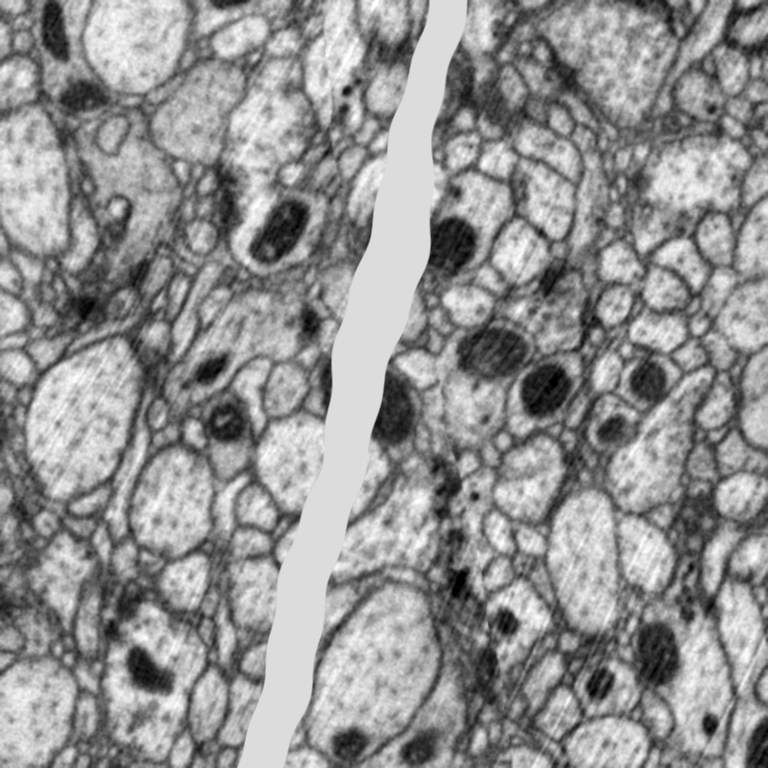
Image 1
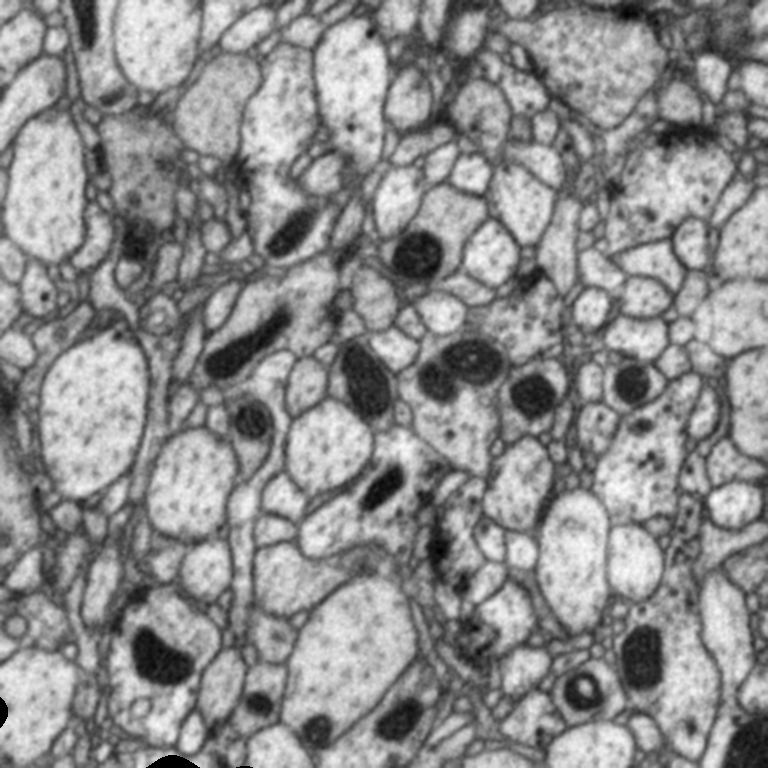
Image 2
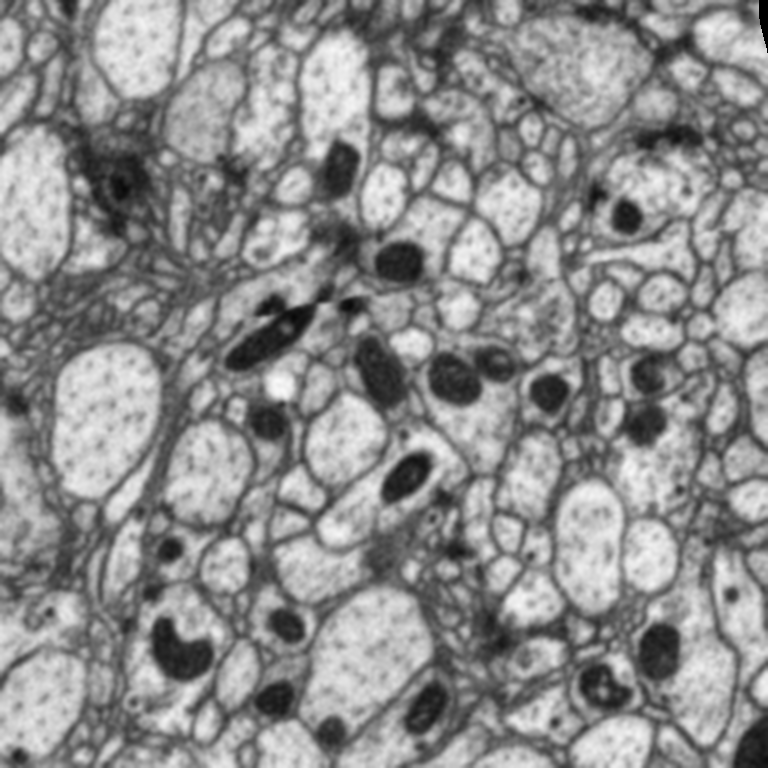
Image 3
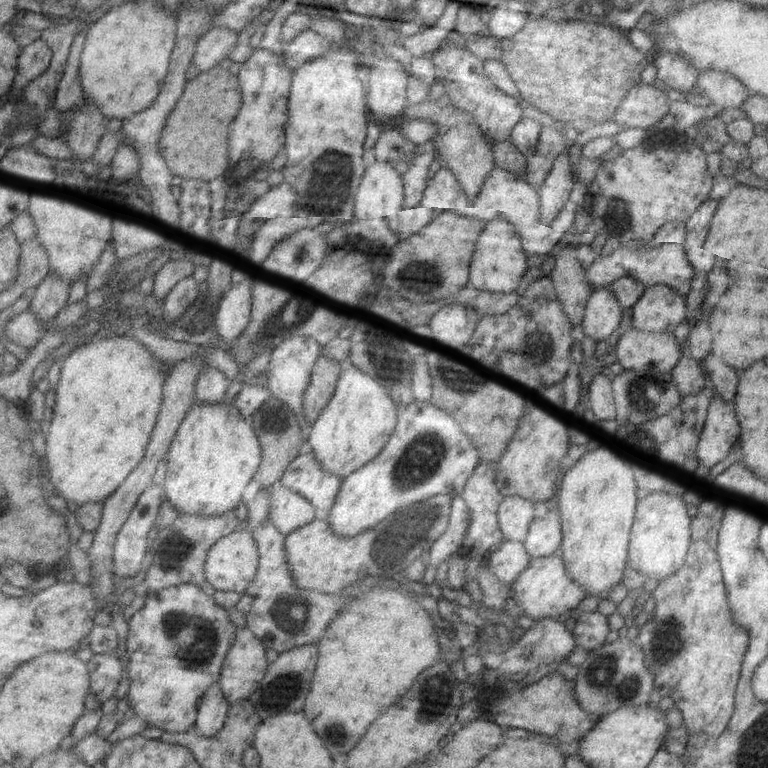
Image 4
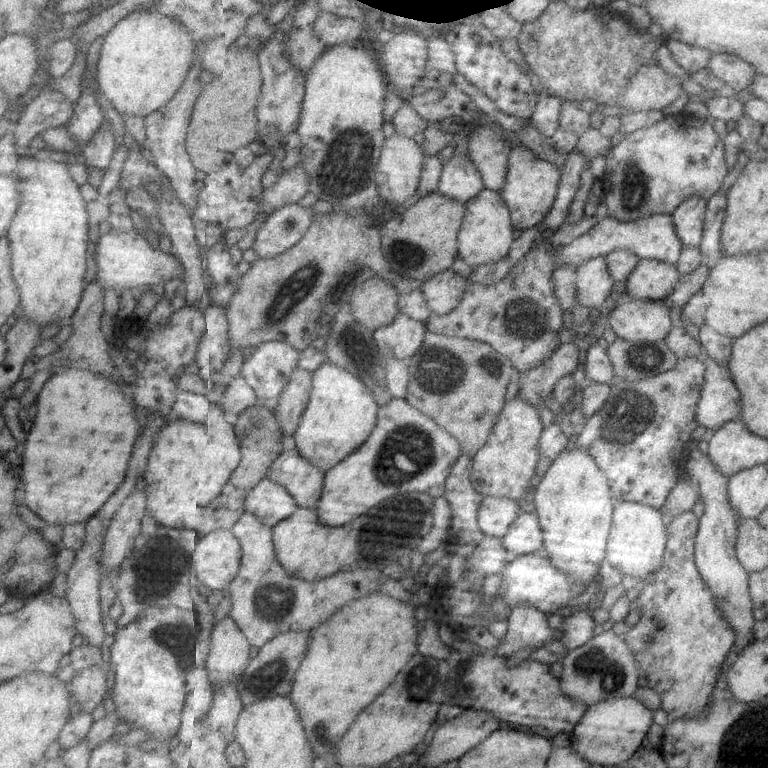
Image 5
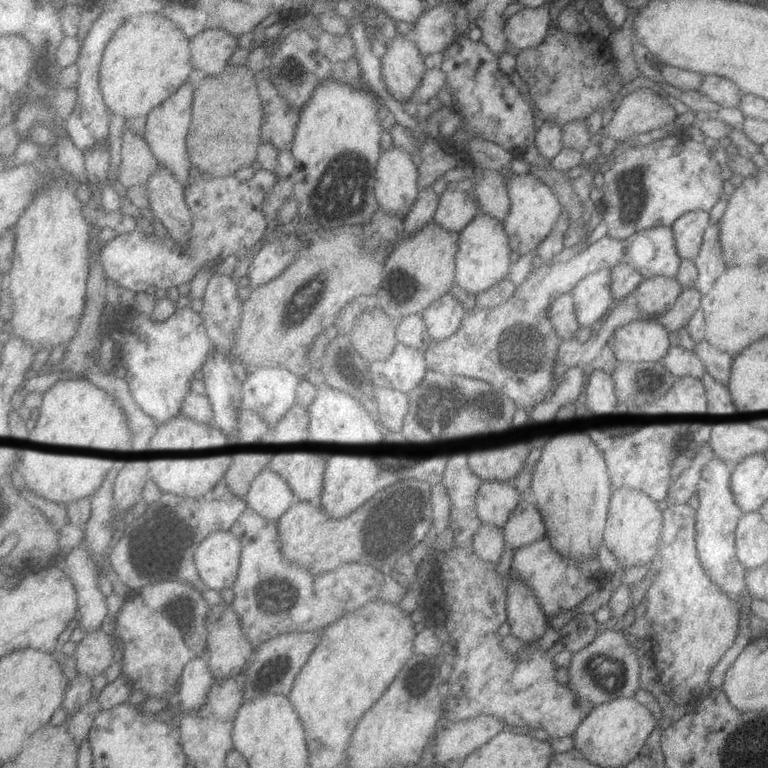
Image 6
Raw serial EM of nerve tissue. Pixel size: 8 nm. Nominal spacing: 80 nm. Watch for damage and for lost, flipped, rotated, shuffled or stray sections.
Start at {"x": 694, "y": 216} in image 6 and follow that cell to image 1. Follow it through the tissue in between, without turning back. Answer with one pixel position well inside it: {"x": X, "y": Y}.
{"x": 714, "y": 236}

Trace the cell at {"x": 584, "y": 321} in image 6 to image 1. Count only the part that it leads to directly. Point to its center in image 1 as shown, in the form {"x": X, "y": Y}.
{"x": 612, "y": 308}

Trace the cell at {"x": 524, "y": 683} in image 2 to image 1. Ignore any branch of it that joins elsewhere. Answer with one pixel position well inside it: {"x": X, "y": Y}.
{"x": 552, "y": 667}

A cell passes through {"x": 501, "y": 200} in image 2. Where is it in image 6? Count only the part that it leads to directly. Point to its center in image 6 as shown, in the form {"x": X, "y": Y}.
{"x": 533, "y": 209}

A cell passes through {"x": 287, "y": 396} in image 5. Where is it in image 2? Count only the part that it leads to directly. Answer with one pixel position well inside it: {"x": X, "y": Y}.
{"x": 309, "y": 384}

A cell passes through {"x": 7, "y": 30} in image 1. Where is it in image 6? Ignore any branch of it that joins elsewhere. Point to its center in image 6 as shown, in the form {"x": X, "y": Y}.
{"x": 10, "y": 62}

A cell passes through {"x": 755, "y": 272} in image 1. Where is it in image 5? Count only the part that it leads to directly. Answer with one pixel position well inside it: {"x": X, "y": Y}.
{"x": 767, "y": 204}

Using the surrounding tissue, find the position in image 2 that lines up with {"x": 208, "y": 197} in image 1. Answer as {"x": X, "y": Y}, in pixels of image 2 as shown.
{"x": 223, "y": 187}

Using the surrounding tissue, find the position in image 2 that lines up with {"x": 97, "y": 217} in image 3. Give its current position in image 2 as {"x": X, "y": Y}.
{"x": 112, "y": 214}

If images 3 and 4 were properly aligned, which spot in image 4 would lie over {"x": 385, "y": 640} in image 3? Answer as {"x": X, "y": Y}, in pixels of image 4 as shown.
{"x": 388, "y": 637}

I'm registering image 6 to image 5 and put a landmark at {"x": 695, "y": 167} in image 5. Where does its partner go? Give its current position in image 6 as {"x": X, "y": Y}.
{"x": 694, "y": 186}

